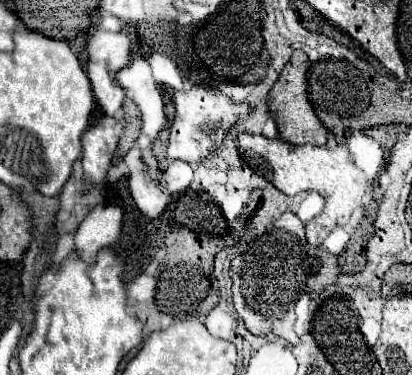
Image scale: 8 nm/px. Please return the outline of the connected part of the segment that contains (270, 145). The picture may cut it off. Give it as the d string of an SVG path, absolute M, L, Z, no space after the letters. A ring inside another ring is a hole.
M242 131L242 135L238 135L236 147L240 157L248 163L248 167L260 177L264 177L266 181L270 181L282 193L296 195L300 191L318 191L326 199L324 211L316 219L306 223L306 239L310 245L320 245L328 237L332 227L342 227L349 222L356 223L352 213L358 211L356 207L362 203L362 197L368 191L368 181L366 175L362 175L362 171L358 171L358 167L350 163L350 153L346 151L344 145L336 145L334 149L292 147L282 143L280 137L268 139L264 135L252 135ZM352 209L356 210L352 212ZM348 217L350 217L349 221Z

